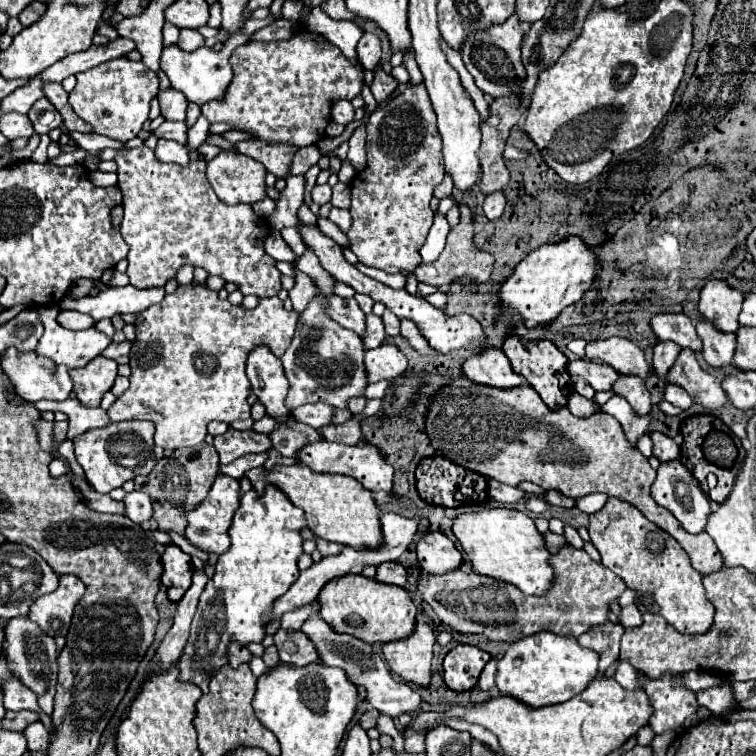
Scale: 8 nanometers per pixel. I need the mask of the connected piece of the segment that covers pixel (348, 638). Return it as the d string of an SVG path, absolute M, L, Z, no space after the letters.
M314 615L314 619L306 621L306 627L302 627L302 633L310 637L310 641L316 643L318 653L322 655L322 663L330 667L340 667L346 671L348 679L366 691L366 699L372 707L376 707L382 713L388 713L390 717L398 717L402 713L412 713L420 707L420 695L416 689L408 687L406 683L398 683L390 677L390 669L386 667L386 661L378 655L378 649L374 645L368 645L360 639L354 639L352 635L338 635L330 625L324 623L320 615Z

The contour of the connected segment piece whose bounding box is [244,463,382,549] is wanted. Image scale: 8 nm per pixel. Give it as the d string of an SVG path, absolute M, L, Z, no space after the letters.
M302 463L294 465L274 465L274 469L250 469L244 473L250 479L254 491L264 495L266 485L274 485L280 489L296 507L304 511L308 529L326 541L336 541L342 545L350 545L356 549L364 547L378 547L382 543L380 531L380 515L382 511L376 507L372 493L362 487L354 477L346 475L330 475L330 473L314 473L310 467Z

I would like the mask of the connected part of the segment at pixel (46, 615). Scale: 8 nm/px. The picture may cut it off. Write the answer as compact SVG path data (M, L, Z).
M60 575L56 591L46 593L30 605L30 619L34 619L42 631L52 637L66 635L76 603L84 595L84 583L76 575Z

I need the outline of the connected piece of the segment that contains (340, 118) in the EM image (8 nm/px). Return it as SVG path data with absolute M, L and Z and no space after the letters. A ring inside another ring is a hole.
M338 101L338 103L334 103L334 107L332 107L332 119L336 123L342 123L342 125L352 123L352 119L354 119L354 107L352 107L352 103L350 101Z

